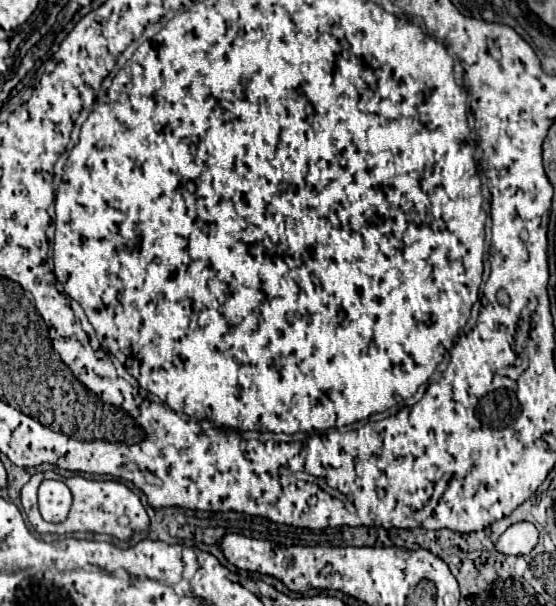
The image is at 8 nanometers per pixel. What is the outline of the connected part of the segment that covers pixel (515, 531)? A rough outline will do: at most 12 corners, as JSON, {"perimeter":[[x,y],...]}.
{"perimeter":[[530,522],[510,526],[496,542],[502,554],[528,554],[538,542]]}

